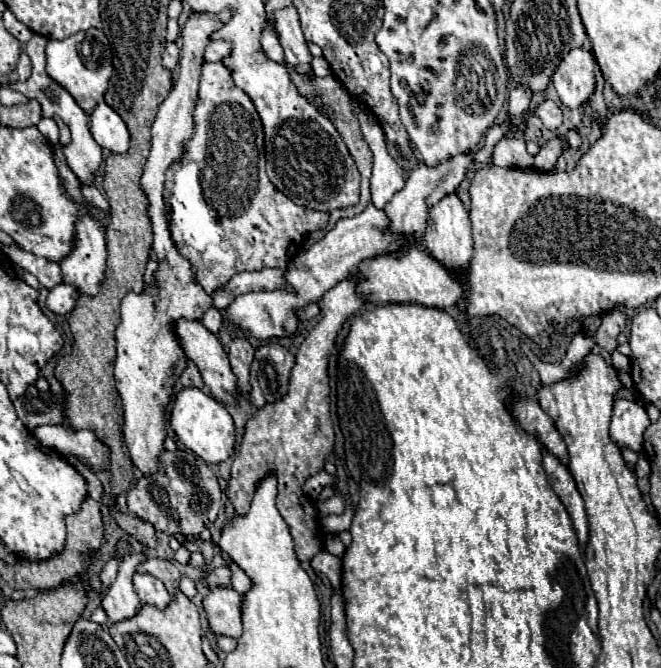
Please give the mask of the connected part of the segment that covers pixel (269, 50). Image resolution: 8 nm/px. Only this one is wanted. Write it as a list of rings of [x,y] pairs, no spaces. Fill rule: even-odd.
[[[267,22],[265,24],[265,30],[263,30],[263,36],[261,36],[261,46],[265,50],[265,56],[267,58],[273,58],[275,62],[284,62],[285,54],[283,54],[283,48],[281,48],[281,42],[273,30],[273,24]]]

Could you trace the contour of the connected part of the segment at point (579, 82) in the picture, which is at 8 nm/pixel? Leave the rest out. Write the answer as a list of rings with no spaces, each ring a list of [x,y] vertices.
[[[585,48],[571,50],[553,72],[553,86],[563,106],[579,108],[583,106],[595,90],[593,56]]]

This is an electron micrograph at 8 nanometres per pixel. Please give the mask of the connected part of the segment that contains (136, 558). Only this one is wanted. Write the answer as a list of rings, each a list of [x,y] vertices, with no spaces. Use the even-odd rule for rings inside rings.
[[[135,552],[129,554],[121,566],[119,566],[119,574],[117,580],[111,584],[111,588],[103,594],[101,606],[107,612],[111,622],[121,622],[127,618],[133,618],[139,610],[141,610],[141,602],[137,598],[137,594],[133,594],[133,584],[131,578],[135,574],[135,568],[147,560],[145,552]]]

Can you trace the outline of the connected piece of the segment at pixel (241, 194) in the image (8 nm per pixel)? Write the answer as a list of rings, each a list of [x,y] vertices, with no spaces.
[[[205,62],[199,80],[199,94],[193,112],[195,132],[185,142],[185,152],[171,168],[171,188],[167,196],[169,204],[169,232],[175,248],[191,262],[195,282],[213,294],[227,284],[239,272],[253,272],[263,268],[287,268],[299,252],[299,244],[305,242],[309,232],[327,226],[329,214],[295,206],[285,194],[281,194],[265,174],[265,150],[263,150],[263,126],[257,118],[257,110],[249,96],[233,82],[221,62]]]

